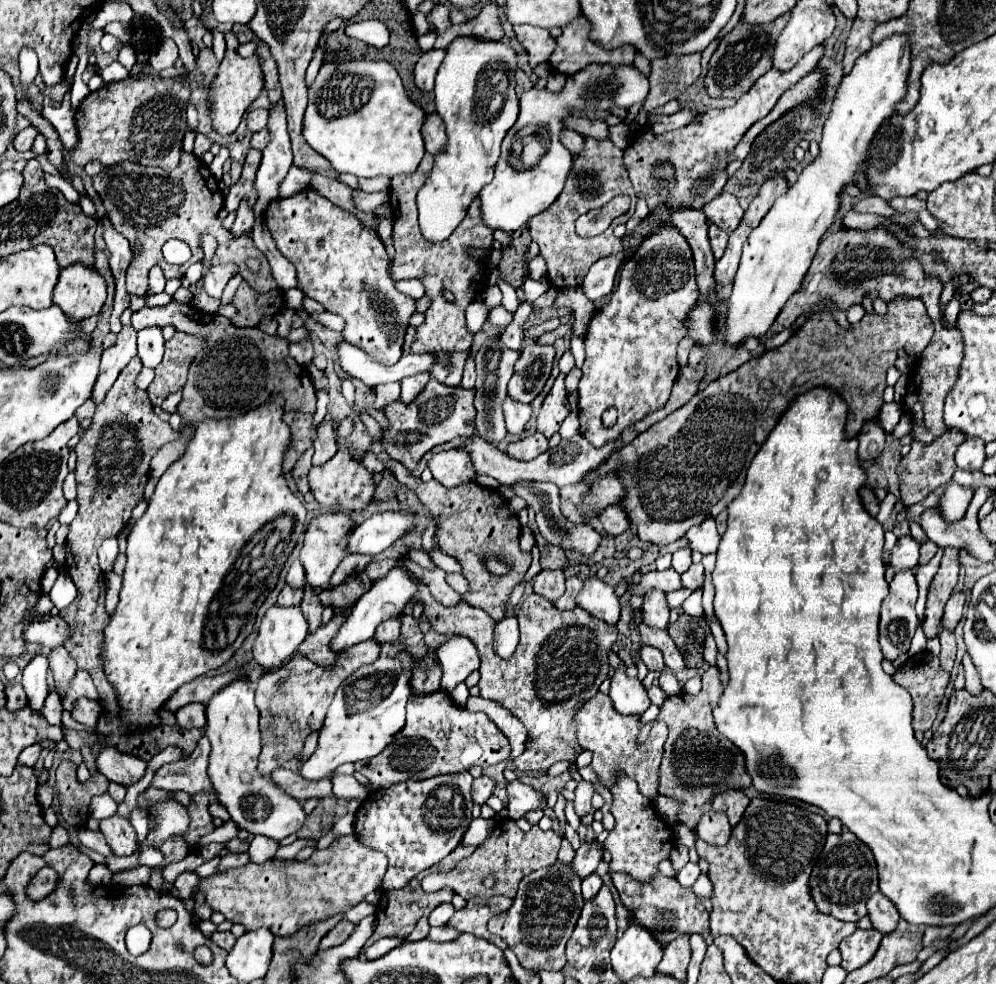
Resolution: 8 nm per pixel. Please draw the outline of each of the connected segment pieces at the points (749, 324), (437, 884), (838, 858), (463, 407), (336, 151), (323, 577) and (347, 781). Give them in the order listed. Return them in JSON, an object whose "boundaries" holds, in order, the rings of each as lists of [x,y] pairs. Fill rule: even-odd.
{"boundaries":[[[[895,34],[861,56],[853,70],[841,80],[831,116],[823,128],[819,156],[799,174],[799,180],[787,188],[785,196],[775,200],[773,208],[743,246],[733,292],[727,300],[725,346],[743,346],[745,338],[765,336],[783,304],[801,288],[817,244],[839,210],[839,192],[843,192],[847,184],[853,184],[869,154],[875,132],[887,116],[895,112],[897,102],[905,98],[909,66],[909,42],[905,36]]],[[[503,818],[495,824],[493,832],[489,834],[489,838],[471,854],[471,856],[461,860],[451,872],[439,872],[439,874],[429,874],[423,878],[421,888],[425,892],[437,892],[441,888],[451,888],[455,894],[463,896],[465,900],[473,900],[477,896],[489,898],[489,896],[507,896],[507,898],[515,898],[517,894],[517,886],[523,880],[523,876],[545,868],[545,866],[553,866],[557,862],[557,852],[561,846],[561,838],[549,830],[543,832],[539,826],[533,826],[529,832],[523,832],[515,820],[511,818]],[[495,874],[497,884],[493,888],[485,888],[483,880],[485,876]]],[[[843,830],[841,834],[829,834],[819,862],[811,872],[811,896],[823,914],[829,914],[843,922],[859,922],[867,914],[867,900],[877,888],[877,868],[871,850],[855,834]]],[[[433,378],[427,382],[423,392],[411,402],[403,404],[401,400],[391,402],[385,408],[387,428],[381,428],[381,444],[383,450],[397,462],[401,462],[407,470],[413,470],[417,462],[429,452],[433,446],[445,444],[459,436],[471,436],[475,432],[475,406],[473,406],[473,390],[465,388],[447,388]],[[403,432],[417,432],[417,434],[403,434]]],[[[325,60],[315,82],[307,86],[307,110],[303,116],[303,136],[307,144],[325,156],[331,166],[341,174],[353,174],[357,178],[375,178],[375,176],[389,176],[397,174],[411,174],[423,154],[423,138],[421,138],[421,124],[425,112],[413,104],[403,88],[403,82],[393,68],[393,64],[383,60]]],[[[319,514],[315,516],[305,530],[305,538],[303,538],[303,550],[299,554],[301,564],[305,568],[305,580],[311,586],[321,586],[321,588],[329,588],[329,578],[335,572],[337,564],[349,554],[347,552],[347,536],[353,532],[355,528],[355,520],[347,514]]],[[[335,774],[331,778],[331,784],[333,784],[333,794],[337,798],[361,802],[367,796],[367,790],[363,786],[359,786],[359,782],[353,776],[347,776],[347,774]]]]}

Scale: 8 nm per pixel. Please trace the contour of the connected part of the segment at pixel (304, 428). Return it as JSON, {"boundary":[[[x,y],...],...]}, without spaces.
{"boundary":[[[289,412],[283,414],[283,422],[291,428],[291,442],[287,446],[287,452],[283,456],[283,474],[289,474],[299,456],[313,446],[315,438],[315,426],[313,426],[313,416],[301,414],[301,416],[289,416]]]}

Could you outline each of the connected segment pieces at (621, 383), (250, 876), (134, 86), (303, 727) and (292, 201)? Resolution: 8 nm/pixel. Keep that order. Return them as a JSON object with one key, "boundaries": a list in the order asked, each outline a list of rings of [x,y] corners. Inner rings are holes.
{"boundaries":[[[[675,226],[659,228],[647,240],[643,240],[637,254],[623,266],[617,288],[611,292],[611,300],[591,318],[587,326],[583,376],[579,380],[579,430],[595,448],[601,448],[601,444],[619,438],[627,426],[665,406],[673,382],[679,376],[679,364],[675,356],[677,344],[685,336],[685,320],[697,298],[699,290],[695,284],[693,254],[687,240]],[[607,408],[615,408],[619,414],[615,426],[611,428],[605,428],[601,422],[601,414]]],[[[341,836],[325,850],[315,848],[305,862],[267,860],[263,864],[247,864],[201,878],[199,890],[205,890],[213,910],[225,914],[231,922],[243,924],[247,930],[265,926],[275,936],[291,936],[311,922],[345,914],[345,910],[359,904],[369,892],[377,890],[385,870],[387,856],[383,852],[367,848],[355,836]]],[[[125,78],[109,82],[103,88],[91,92],[77,108],[77,134],[79,144],[71,154],[71,160],[85,166],[91,160],[103,166],[121,164],[125,160],[159,166],[163,170],[175,170],[181,156],[183,136],[187,132],[187,104],[189,104],[189,80],[159,80],[159,78]]],[[[371,638],[371,640],[365,640],[357,646],[341,652],[333,670],[321,668],[307,658],[295,656],[287,666],[279,668],[275,672],[263,674],[259,678],[257,690],[255,690],[255,702],[261,712],[259,728],[261,728],[261,746],[263,746],[263,750],[259,754],[257,770],[261,774],[271,774],[273,770],[277,770],[277,768],[285,766],[289,760],[293,760],[301,752],[305,738],[323,726],[323,720],[325,720],[325,714],[333,700],[335,690],[343,684],[343,680],[355,668],[377,660],[379,652],[381,652],[381,644],[375,638]]],[[[301,190],[295,196],[273,200],[265,208],[263,220],[277,250],[297,268],[301,290],[327,312],[345,320],[343,338],[359,346],[379,364],[394,365],[403,352],[415,300],[395,288],[387,270],[389,256],[379,236],[315,190]]]]}

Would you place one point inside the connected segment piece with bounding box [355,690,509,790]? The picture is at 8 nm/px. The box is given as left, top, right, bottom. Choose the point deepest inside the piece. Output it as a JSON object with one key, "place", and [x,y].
{"place":[438,738]}

